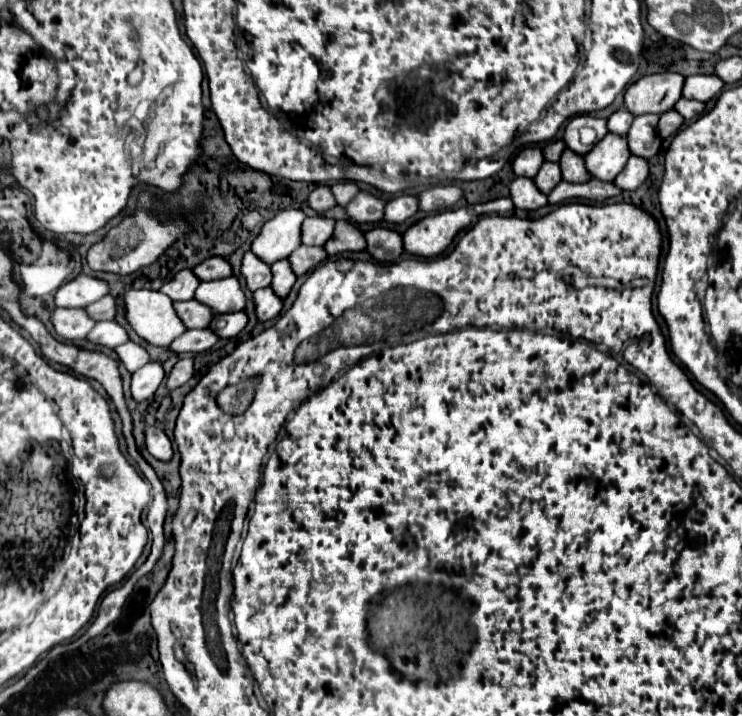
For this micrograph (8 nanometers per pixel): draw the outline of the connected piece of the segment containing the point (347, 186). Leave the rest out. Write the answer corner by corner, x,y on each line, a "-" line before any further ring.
330,182
328,186
330,186
338,206
346,206
358,194
358,186
354,182

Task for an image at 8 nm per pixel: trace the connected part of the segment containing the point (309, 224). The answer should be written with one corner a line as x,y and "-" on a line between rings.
320,216
306,218
300,228
300,240
306,246
322,246
332,236
334,220
326,220

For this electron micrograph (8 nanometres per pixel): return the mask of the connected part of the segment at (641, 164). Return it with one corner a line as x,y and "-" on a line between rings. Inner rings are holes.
630,156
628,164
624,166
624,170
616,176
614,184
620,190
636,190
648,176
648,162
644,158
636,158

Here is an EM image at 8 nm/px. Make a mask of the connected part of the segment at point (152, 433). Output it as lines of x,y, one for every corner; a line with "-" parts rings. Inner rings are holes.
148,426
144,430
144,438
146,438
146,450
154,458
158,458
158,460
170,460
172,458
170,440
158,426

